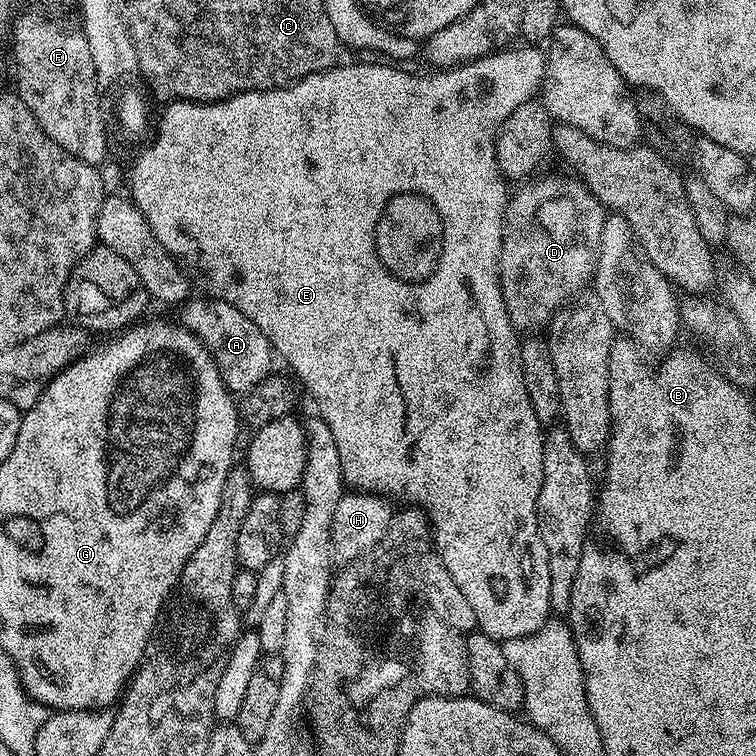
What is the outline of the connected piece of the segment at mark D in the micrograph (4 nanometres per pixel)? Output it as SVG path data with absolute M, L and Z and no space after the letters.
M567 174L568 176L540 176L537 175L535 178L529 179L527 182L521 183L519 185L520 188L516 193L511 193L510 199L507 201L505 210L504 210L504 237L502 238L502 246L500 247L500 289L502 290L502 298L506 302L506 306L508 307L508 317L510 318L510 322L512 323L513 328L517 330L523 330L523 328L532 328L528 330L536 330L539 324L547 325L549 321L551 321L552 317L556 315L557 312L561 311L575 297L577 294L575 292L580 292L584 288L584 283L591 281L593 279L594 273L596 271L596 256L600 252L600 243L602 242L602 226L604 225L604 217L606 215L606 209L603 204L600 203L600 199L592 193L589 188L584 185L583 180L577 178L575 175Z

